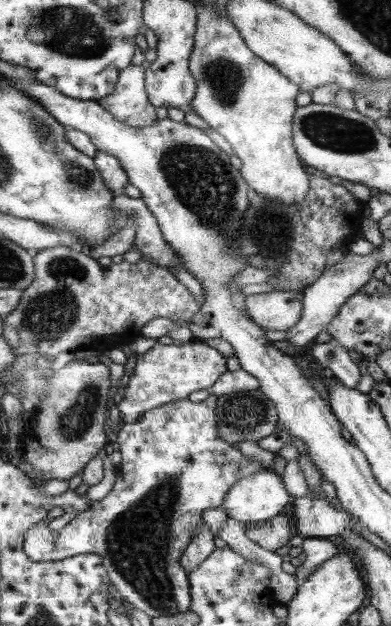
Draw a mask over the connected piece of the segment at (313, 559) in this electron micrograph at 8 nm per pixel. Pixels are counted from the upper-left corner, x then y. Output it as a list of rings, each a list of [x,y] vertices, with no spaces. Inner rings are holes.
[[[305,538],[301,548],[306,553],[306,560],[294,572],[300,585],[322,562],[328,561],[339,551],[336,539]]]

